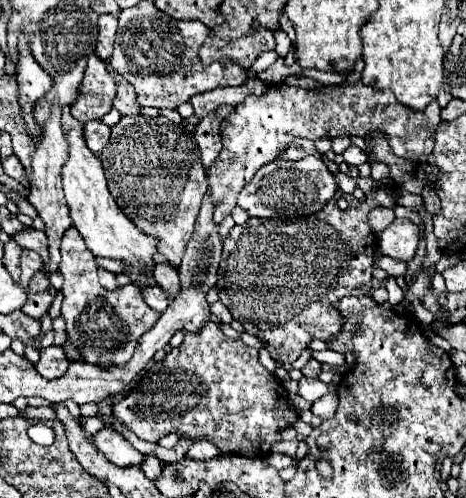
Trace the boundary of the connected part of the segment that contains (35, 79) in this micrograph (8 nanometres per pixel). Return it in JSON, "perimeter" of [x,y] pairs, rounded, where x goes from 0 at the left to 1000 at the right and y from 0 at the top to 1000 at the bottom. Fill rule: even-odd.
{"perimeter":[[[45,76],[45,92],[41,92],[36,165],[41,165],[41,209],[49,213],[58,265],[67,273],[88,273],[88,257],[75,249],[67,217],[71,205],[79,205],[79,197],[88,197],[109,177],[114,161],[105,161],[105,149],[67,116],[67,100],[54,76]]]}

